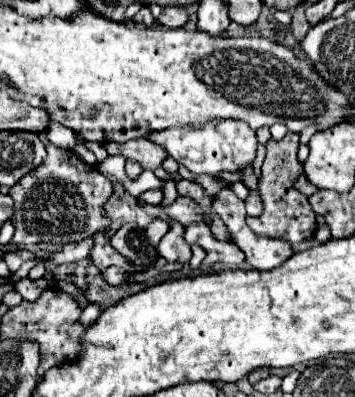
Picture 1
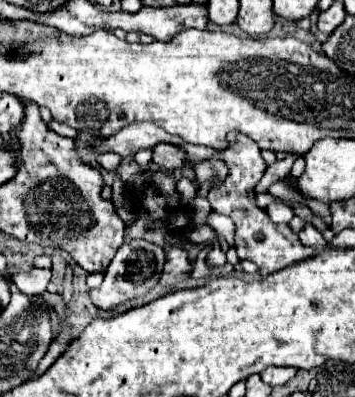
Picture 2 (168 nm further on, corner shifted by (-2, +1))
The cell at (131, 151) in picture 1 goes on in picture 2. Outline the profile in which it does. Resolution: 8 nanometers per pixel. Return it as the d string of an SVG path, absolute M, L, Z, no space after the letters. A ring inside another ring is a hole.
M157 143L157 147L153 147L153 165L161 167L161 169L181 169L185 155L179 147L169 145L169 143Z

